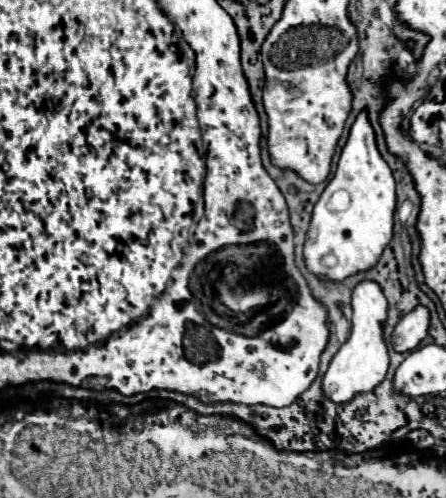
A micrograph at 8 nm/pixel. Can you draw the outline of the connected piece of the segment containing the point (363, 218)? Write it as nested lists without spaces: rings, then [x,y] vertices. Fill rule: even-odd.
[[[363,113],[351,127],[333,179],[327,183],[325,191],[313,207],[313,217],[303,249],[307,269],[321,281],[333,283],[373,269],[383,249],[391,241],[393,213],[395,179],[389,165],[377,151],[373,127],[367,121],[367,113]]]

